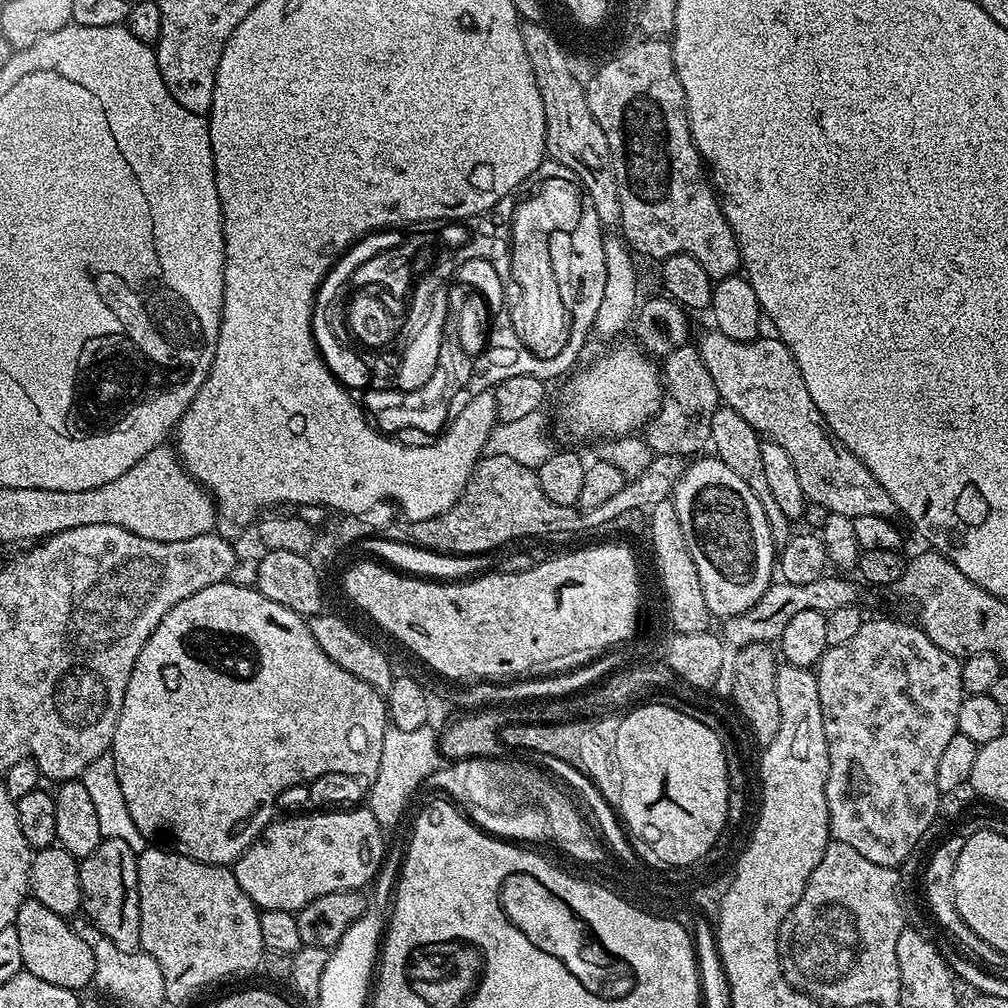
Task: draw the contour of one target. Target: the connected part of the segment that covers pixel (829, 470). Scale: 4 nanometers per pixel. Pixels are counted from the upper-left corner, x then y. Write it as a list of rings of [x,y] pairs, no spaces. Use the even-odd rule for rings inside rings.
[[[709,330],[698,340],[698,347],[706,370],[710,370],[710,378],[714,378],[714,386],[721,401],[737,411],[761,437],[778,442],[778,446],[790,454],[790,462],[794,462],[794,470],[798,470],[798,482],[802,482],[805,501],[812,503],[813,500],[818,507],[824,508],[825,513],[833,512],[851,518],[862,514],[878,514],[889,518],[897,515],[890,494],[882,490],[882,482],[878,482],[878,478],[874,478],[864,463],[830,430],[826,418],[818,406],[814,406],[810,390],[806,390],[806,382],[802,382],[802,370],[798,370],[798,362],[794,362],[790,350],[779,338],[738,342],[734,338],[726,338],[726,334]]]

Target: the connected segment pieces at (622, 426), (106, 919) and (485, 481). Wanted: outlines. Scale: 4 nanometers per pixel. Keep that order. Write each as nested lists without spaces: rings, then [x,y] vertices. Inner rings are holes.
[[[629,342],[629,344],[620,344],[617,348],[609,347],[603,356],[593,360],[592,363],[589,363],[587,366],[581,367],[579,369],[579,372],[581,371],[580,374],[578,376],[573,375],[571,377],[573,380],[570,384],[570,390],[568,392],[566,402],[562,408],[562,420],[564,422],[565,430],[572,436],[598,436],[600,434],[604,434],[603,437],[606,438],[631,436],[639,433],[641,429],[643,429],[645,425],[647,425],[649,421],[655,417],[656,413],[659,412],[662,403],[662,372],[657,365],[655,368],[655,366],[651,363],[655,364],[647,355],[645,355],[643,351],[641,351],[639,347],[637,347],[635,343]]]
[[[101,839],[91,854],[79,861],[83,915],[92,919],[97,933],[114,942],[118,949],[130,952],[141,951],[137,855],[126,842]]]
[[[485,455],[476,464],[464,493],[450,510],[440,516],[413,520],[407,525],[409,544],[425,548],[428,551],[448,553],[451,556],[465,557],[466,552],[488,552],[491,548],[500,548],[511,540],[520,540],[523,536],[552,536],[555,532],[580,532],[584,528],[585,515],[574,506],[558,506],[550,502],[538,482],[535,471],[511,458]]]

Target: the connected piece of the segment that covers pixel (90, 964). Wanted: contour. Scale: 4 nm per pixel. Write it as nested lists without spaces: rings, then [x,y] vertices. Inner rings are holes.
[[[29,898],[18,906],[14,926],[20,939],[23,971],[34,974],[34,978],[42,978],[42,982],[54,982],[54,986],[81,990],[93,983],[95,956],[89,941],[68,924],[71,923],[65,917],[54,914],[54,910],[46,910],[42,902]]]

